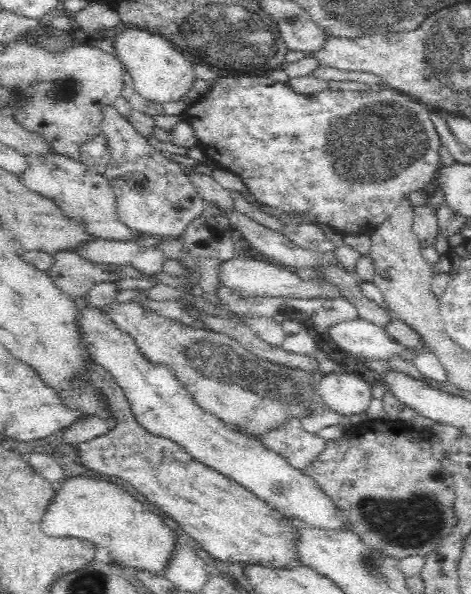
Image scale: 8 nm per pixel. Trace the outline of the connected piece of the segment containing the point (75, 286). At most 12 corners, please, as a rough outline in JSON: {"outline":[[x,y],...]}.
{"outline":[[78,252],[54,255],[45,272],[76,302],[96,284],[127,277],[115,265]]}

